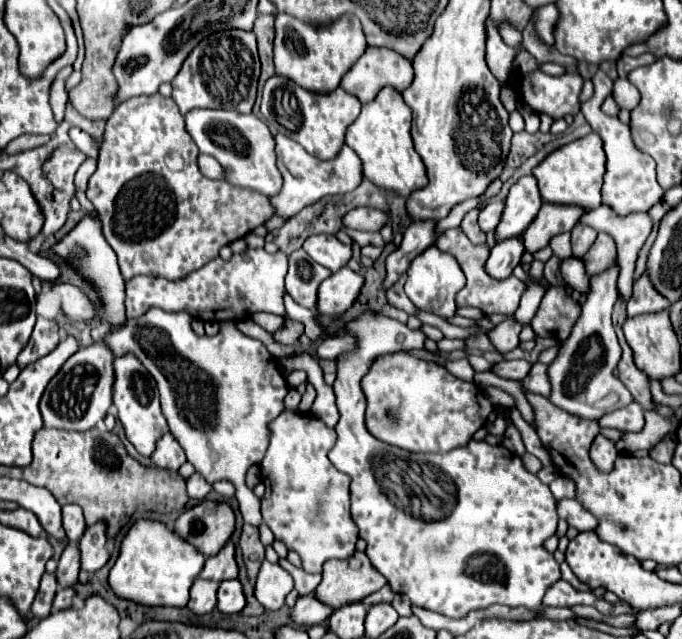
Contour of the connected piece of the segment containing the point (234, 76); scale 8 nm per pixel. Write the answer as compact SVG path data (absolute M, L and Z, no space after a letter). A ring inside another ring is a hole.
M222 30L206 36L188 54L180 72L172 80L172 98L182 114L194 108L230 108L250 114L256 100L256 84L260 76L260 60L256 52L256 36L246 30Z

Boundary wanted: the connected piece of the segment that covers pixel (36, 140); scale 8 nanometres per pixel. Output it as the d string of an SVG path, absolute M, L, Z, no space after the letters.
M18 136L2 152L4 154L20 154L24 150L38 148L38 146L44 146L44 144L46 144L46 136Z

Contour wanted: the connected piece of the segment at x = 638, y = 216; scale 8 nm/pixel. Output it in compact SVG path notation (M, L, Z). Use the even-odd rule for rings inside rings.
M602 204L598 210L590 212L590 216L582 216L582 222L592 226L598 232L608 232L618 244L618 290L624 300L632 294L636 258L640 248L644 246L648 234L652 232L652 220L646 212L630 212L626 216L616 214L610 206Z

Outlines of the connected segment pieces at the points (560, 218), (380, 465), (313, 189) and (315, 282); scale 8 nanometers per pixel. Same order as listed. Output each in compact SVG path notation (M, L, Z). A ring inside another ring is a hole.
M542 204L538 216L522 234L524 250L534 254L534 252L546 248L550 244L552 236L570 232L574 228L574 224L580 220L580 216L582 216L582 212L578 212L576 208L550 208L550 204Z
M364 310L354 320L344 322L342 334L352 336L356 344L350 352L336 358L338 372L334 394L340 410L340 422L336 424L338 442L330 452L330 460L338 470L352 478L352 518L360 530L360 538L368 544L368 558L387 579L392 591L406 594L414 606L452 618L462 618L470 610L488 608L492 604L524 606L550 620L574 618L574 612L570 610L546 608L542 604L546 588L560 578L558 562L542 546L544 540L556 532L558 514L550 488L540 482L536 474L530 474L522 460L512 460L510 450L504 446L490 446L484 440L470 440L466 446L454 448L446 454L412 454L376 440L366 430L366 396L360 382L370 370L374 358L386 352L422 348L426 336L420 330L410 330L406 324L374 310ZM478 556L482 558L482 564L472 566L472 560Z
M276 134L276 156L278 156L278 168L282 172L284 178L284 186L282 192L270 200L270 204L274 206L276 214L284 220L292 218L294 214L298 214L304 206L310 206L314 202L318 202L324 196L332 196L332 194L344 194L354 190L364 174L362 174L362 160L356 156L356 152L352 148L348 148L346 144L342 146L342 150L338 152L338 156L334 160L316 160L314 156L310 156L298 142L290 140L284 134Z
M304 250L290 254L290 268L286 274L286 292L294 298L296 304L316 310L316 290L322 280L332 272L318 262L314 262Z

